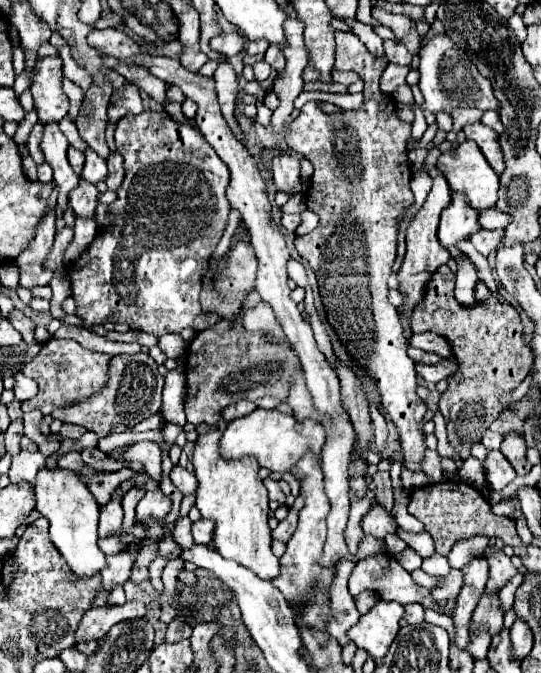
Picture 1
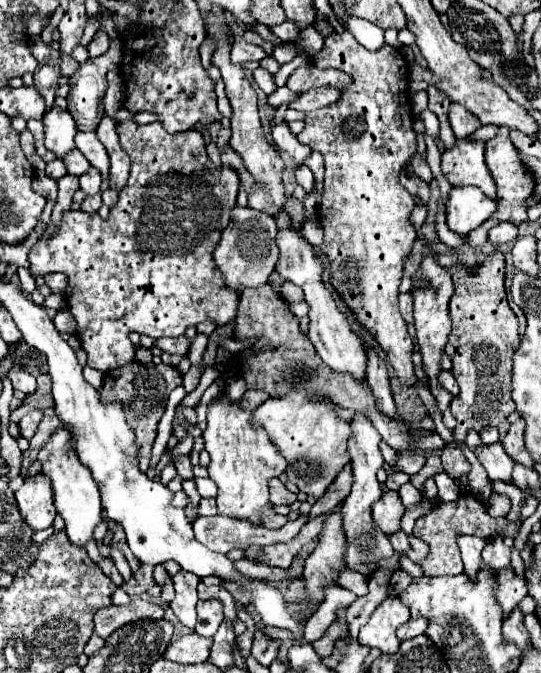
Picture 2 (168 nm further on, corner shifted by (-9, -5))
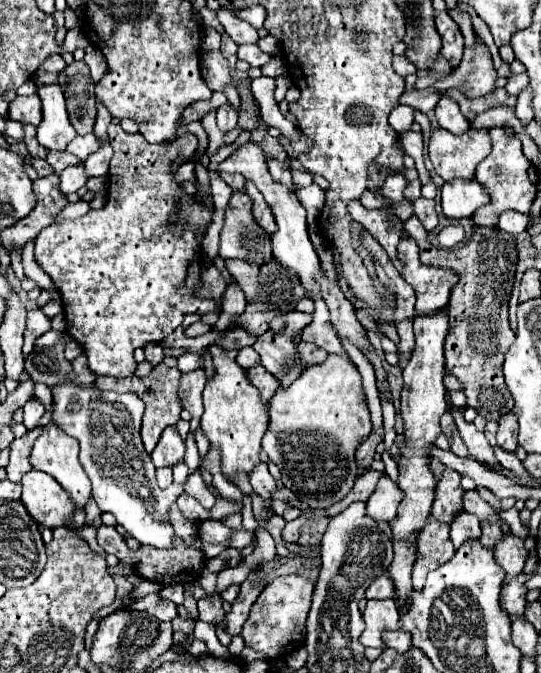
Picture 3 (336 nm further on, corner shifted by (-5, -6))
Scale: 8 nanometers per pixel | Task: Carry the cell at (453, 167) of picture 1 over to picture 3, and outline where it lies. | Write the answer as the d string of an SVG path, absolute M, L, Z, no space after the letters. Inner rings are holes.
M443 128L431 132L429 138L429 158L435 166L435 172L445 180L475 176L477 164L491 152L489 130L475 132L469 128L463 136L455 136Z

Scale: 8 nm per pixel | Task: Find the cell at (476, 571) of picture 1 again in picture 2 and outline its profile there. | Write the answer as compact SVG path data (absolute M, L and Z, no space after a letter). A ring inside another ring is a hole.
M463 535L463 537L459 539L459 549L461 549L463 563L465 563L465 575L471 577L473 581L477 579L477 573L481 571L481 565L483 565L481 551L483 551L485 543L487 543L485 539L467 537L467 535Z

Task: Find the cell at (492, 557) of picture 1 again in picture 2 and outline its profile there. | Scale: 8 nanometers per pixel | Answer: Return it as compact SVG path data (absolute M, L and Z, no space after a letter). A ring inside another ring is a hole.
M501 537L489 539L483 549L483 561L489 571L497 575L501 569L507 569L511 565L511 547L507 547Z

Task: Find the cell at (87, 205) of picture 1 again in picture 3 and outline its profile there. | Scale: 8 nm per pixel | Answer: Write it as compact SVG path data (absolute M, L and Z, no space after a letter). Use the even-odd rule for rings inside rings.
M99 140L99 150L95 154L91 154L83 162L89 178L93 178L93 176L105 176L109 172L109 160L111 160L111 156L113 156L113 150L111 150L109 140Z

